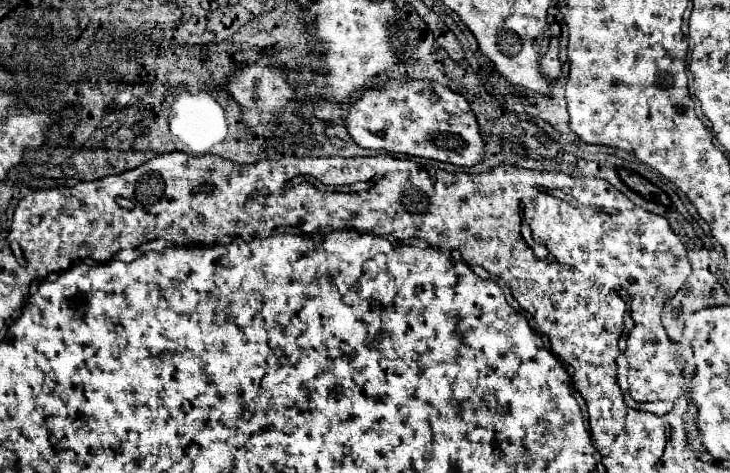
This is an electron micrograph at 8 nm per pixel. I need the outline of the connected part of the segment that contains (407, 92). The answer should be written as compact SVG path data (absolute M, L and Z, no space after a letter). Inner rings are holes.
M389 79L381 87L367 89L343 119L349 135L359 147L425 157L469 167L483 159L483 139L477 119L463 95L435 81ZM437 95L437 101L433 97Z

